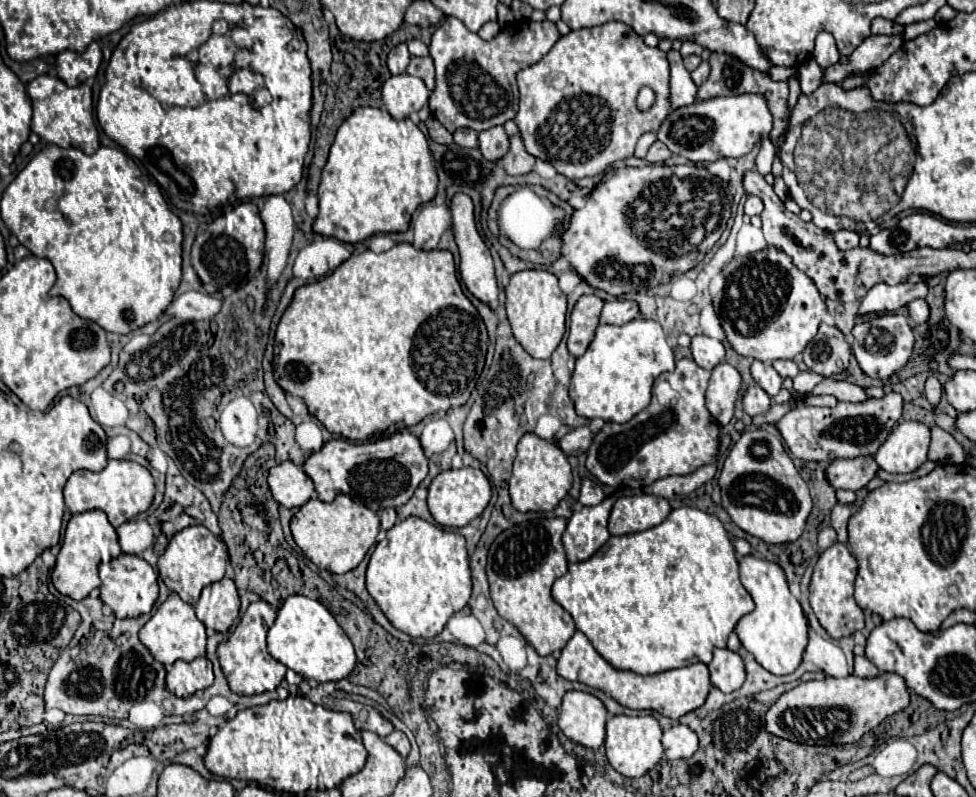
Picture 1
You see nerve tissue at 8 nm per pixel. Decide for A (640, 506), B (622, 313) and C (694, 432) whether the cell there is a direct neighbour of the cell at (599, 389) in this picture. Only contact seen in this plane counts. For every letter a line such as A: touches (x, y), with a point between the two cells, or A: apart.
A: apart
B: touches (621, 324)
C: touches (632, 417)

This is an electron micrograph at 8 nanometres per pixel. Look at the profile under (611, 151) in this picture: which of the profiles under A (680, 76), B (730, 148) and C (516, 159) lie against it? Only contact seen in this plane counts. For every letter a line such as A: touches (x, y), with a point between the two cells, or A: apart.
A: touches (669, 81)
B: touches (663, 120)
C: touches (526, 148)

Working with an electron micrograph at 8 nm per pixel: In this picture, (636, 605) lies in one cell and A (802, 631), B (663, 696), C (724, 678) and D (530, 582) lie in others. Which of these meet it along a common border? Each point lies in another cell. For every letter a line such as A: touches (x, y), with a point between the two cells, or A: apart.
A: touches (748, 594)
B: touches (632, 670)
C: touches (713, 650)
D: touches (558, 602)

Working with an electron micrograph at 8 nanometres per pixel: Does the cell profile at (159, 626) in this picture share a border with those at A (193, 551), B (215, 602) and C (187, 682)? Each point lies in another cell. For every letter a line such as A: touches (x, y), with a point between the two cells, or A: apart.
A: touches (182, 598)
B: touches (198, 618)
C: touches (186, 660)

